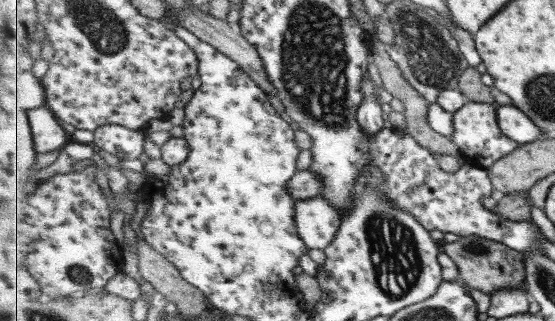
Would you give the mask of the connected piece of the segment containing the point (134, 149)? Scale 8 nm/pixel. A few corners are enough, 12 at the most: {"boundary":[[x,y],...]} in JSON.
{"boundary":[[106,124],[94,146],[121,159],[144,153],[144,133]]}

